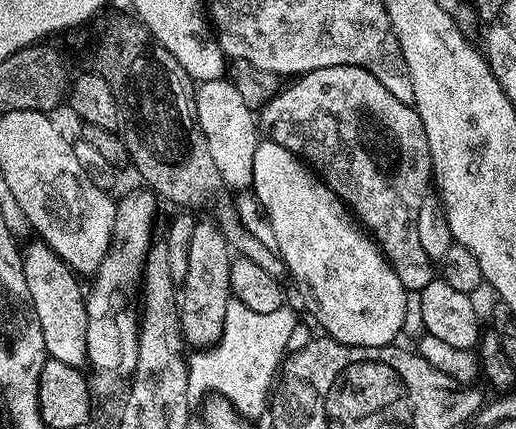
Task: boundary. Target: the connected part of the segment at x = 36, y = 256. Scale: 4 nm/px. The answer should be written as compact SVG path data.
M43 242L24 245L22 255L23 274L26 275L30 301L42 327L43 342L46 343L48 358L59 359L70 367L86 367L85 343L87 342L88 310L86 293L76 275Z

